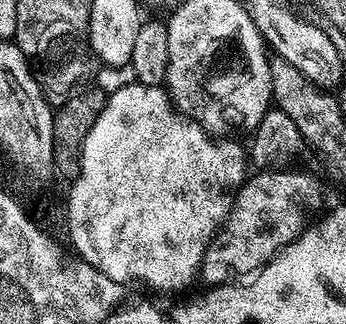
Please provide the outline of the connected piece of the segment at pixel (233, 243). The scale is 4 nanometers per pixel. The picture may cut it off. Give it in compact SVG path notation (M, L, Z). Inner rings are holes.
M280 166L270 170L259 170L244 180L239 187L239 193L235 195L235 205L231 207L222 228L212 236L203 255L201 280L204 280L204 285L229 284L240 278L250 277L264 268L281 249L292 244L302 234L312 219L311 207L319 208L323 204L324 181L322 179L319 181L311 172L302 172L299 168L291 167Z

